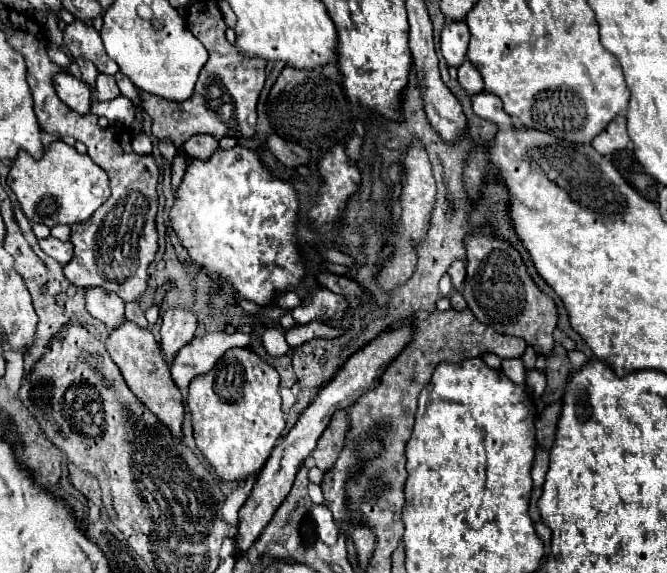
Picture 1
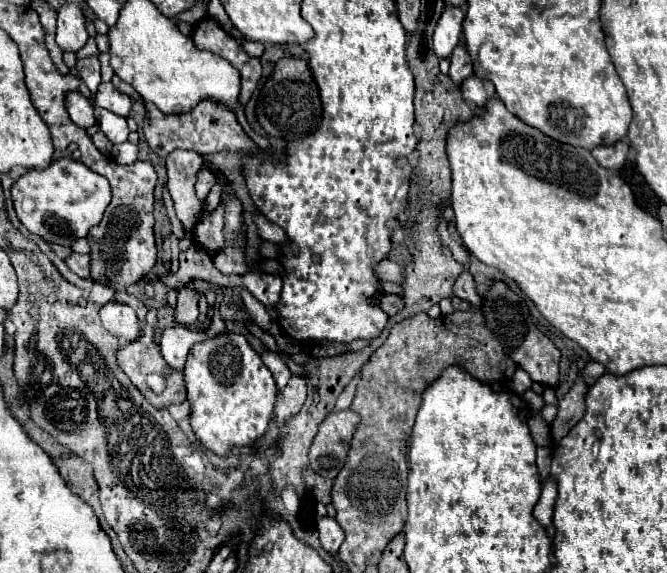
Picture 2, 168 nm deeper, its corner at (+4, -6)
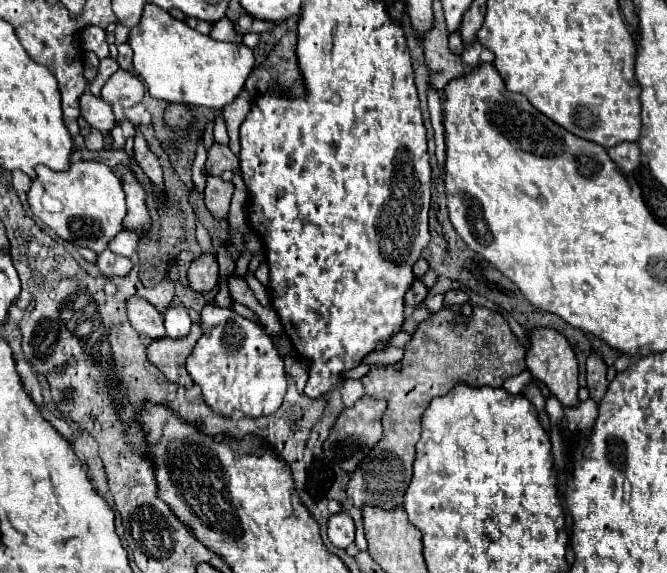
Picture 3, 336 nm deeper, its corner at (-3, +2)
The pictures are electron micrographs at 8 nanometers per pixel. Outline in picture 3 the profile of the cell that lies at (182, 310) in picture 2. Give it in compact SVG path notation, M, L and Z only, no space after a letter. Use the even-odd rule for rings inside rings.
M201 254L189 268L189 284L197 292L211 290L219 280L219 264L215 254Z

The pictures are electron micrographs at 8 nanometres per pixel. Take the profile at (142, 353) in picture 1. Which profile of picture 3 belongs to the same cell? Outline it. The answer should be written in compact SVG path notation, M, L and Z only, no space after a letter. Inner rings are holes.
M197 322L197 324L193 324L187 338L181 338L181 340L171 340L171 338L153 340L147 348L147 356L167 376L169 382L181 384L183 388L191 388L193 380L185 370L185 360L191 354L199 336L201 336L201 326Z

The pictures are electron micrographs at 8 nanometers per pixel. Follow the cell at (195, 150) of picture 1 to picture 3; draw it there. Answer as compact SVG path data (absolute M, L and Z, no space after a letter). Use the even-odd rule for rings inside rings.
M219 176L207 178L205 206L215 220L227 220L231 196L233 196L233 184L231 182L223 182Z

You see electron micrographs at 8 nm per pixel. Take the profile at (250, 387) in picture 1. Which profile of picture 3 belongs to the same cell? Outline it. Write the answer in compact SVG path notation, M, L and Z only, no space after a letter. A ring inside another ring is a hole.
M207 304L201 310L201 338L187 358L187 372L201 388L209 408L221 416L241 410L245 416L267 416L275 412L287 390L281 354L265 330L231 308Z

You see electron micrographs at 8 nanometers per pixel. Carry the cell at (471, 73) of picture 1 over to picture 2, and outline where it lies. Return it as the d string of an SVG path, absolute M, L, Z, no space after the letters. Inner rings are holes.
M460 44L458 50L454 50L450 56L450 78L456 86L460 86L470 76L472 76L472 60L470 60L464 44Z

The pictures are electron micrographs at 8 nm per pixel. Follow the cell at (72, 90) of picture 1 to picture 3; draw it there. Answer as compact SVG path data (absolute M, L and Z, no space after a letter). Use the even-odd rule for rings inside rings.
M85 92L81 96L81 114L87 120L91 128L97 128L101 134L109 134L115 126L115 116L109 104L105 104L101 98L91 96L91 92Z

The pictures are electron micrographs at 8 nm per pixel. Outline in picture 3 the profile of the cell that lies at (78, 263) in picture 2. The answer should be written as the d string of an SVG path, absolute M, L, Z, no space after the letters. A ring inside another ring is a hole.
M105 250L103 254L99 254L97 266L105 276L127 276L133 270L133 260L119 256L111 250Z

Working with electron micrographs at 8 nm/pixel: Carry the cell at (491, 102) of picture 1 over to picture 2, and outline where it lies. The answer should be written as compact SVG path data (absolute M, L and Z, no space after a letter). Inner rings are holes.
M470 76L470 80L466 80L462 84L462 96L474 108L486 108L488 100L494 98L496 92L490 82L484 82L484 80L478 80L476 76Z

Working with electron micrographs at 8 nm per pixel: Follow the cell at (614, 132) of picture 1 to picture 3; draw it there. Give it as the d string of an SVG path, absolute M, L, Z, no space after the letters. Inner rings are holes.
M621 142L617 146L613 146L611 150L607 150L611 160L619 166L621 172L625 174L631 174L637 166L639 166L639 158L641 158L641 150L637 144L627 144L627 142Z

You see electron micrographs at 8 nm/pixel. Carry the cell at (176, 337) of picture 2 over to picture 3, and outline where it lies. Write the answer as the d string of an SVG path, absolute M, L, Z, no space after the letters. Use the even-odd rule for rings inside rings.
M171 306L165 310L165 328L167 328L167 336L169 338L183 338L189 334L191 328L191 320L187 314L185 306Z

